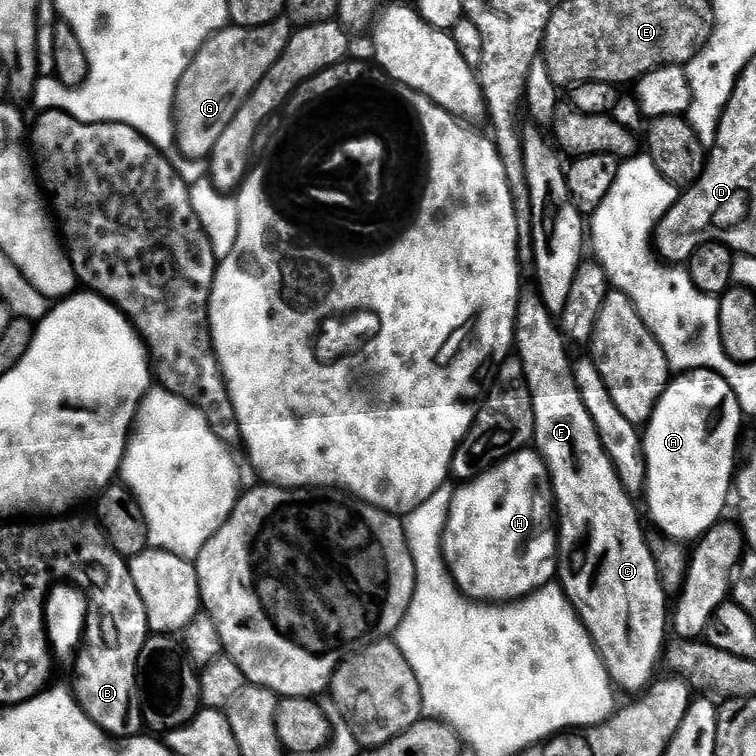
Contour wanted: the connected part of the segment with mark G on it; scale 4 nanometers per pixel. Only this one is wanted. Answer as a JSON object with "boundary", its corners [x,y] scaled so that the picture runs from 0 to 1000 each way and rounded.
{"boundary":[[[380,24],[340,37],[303,34],[283,44],[265,62],[233,115],[231,194],[238,196],[241,205],[254,212],[279,208],[288,183],[294,183],[294,172],[310,161],[310,151],[315,151],[368,77],[373,77],[373,66],[378,66],[388,41],[389,33]]]}

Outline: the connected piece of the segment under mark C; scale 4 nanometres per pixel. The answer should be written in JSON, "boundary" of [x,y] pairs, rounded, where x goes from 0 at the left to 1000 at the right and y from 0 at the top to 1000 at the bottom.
{"boundary":[[[791,578],[788,585],[780,585],[775,593],[765,593],[765,622],[725,622],[725,634],[730,636],[730,655],[734,671],[738,673],[738,771],[746,779],[749,791],[754,791],[765,817],[775,828],[811,906],[816,911],[827,910],[831,915],[841,915],[836,918],[851,917],[864,901],[865,893],[862,894],[862,892],[868,886],[868,877],[870,880],[874,877],[876,864],[881,857],[878,840],[886,836],[886,791],[884,796],[885,784],[873,767],[868,739],[857,721],[858,710],[852,709],[852,698],[847,694],[847,683],[841,679],[843,663],[832,656],[831,649],[823,643],[815,619],[807,611],[802,595],[796,590],[795,578]]]}

